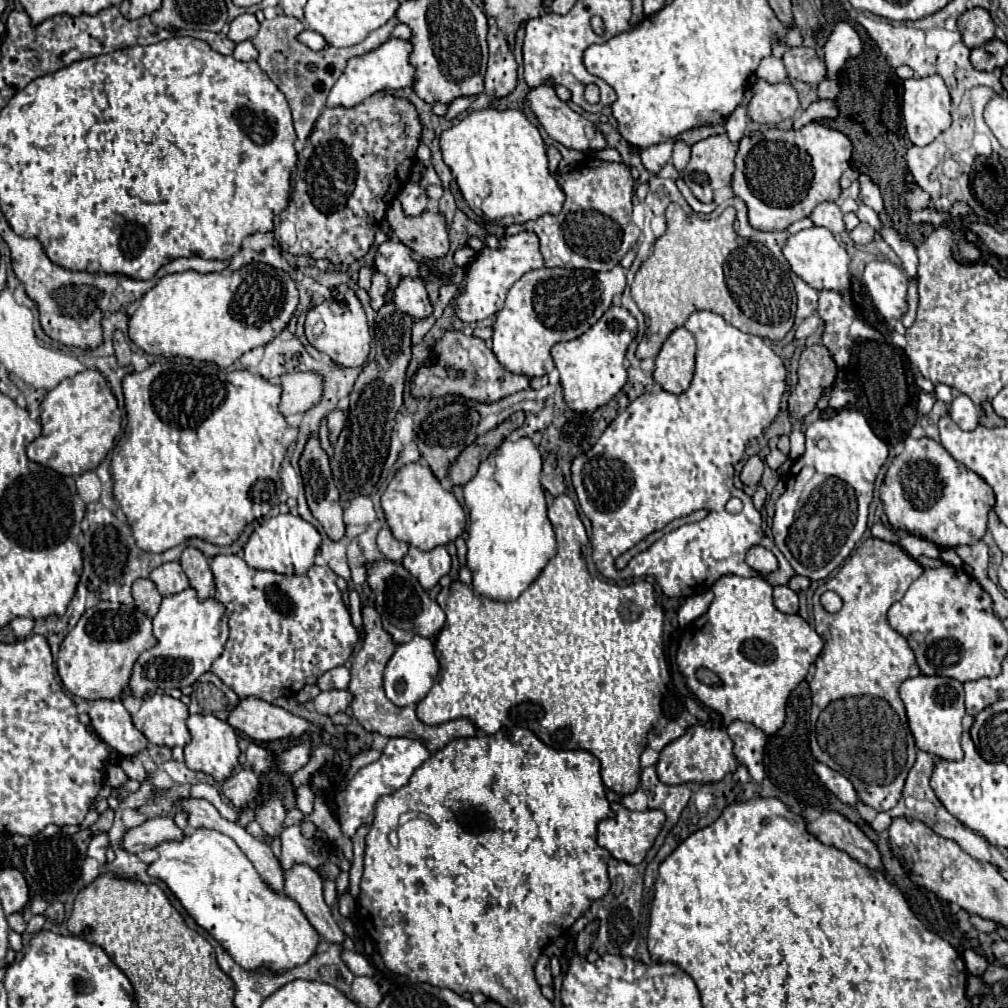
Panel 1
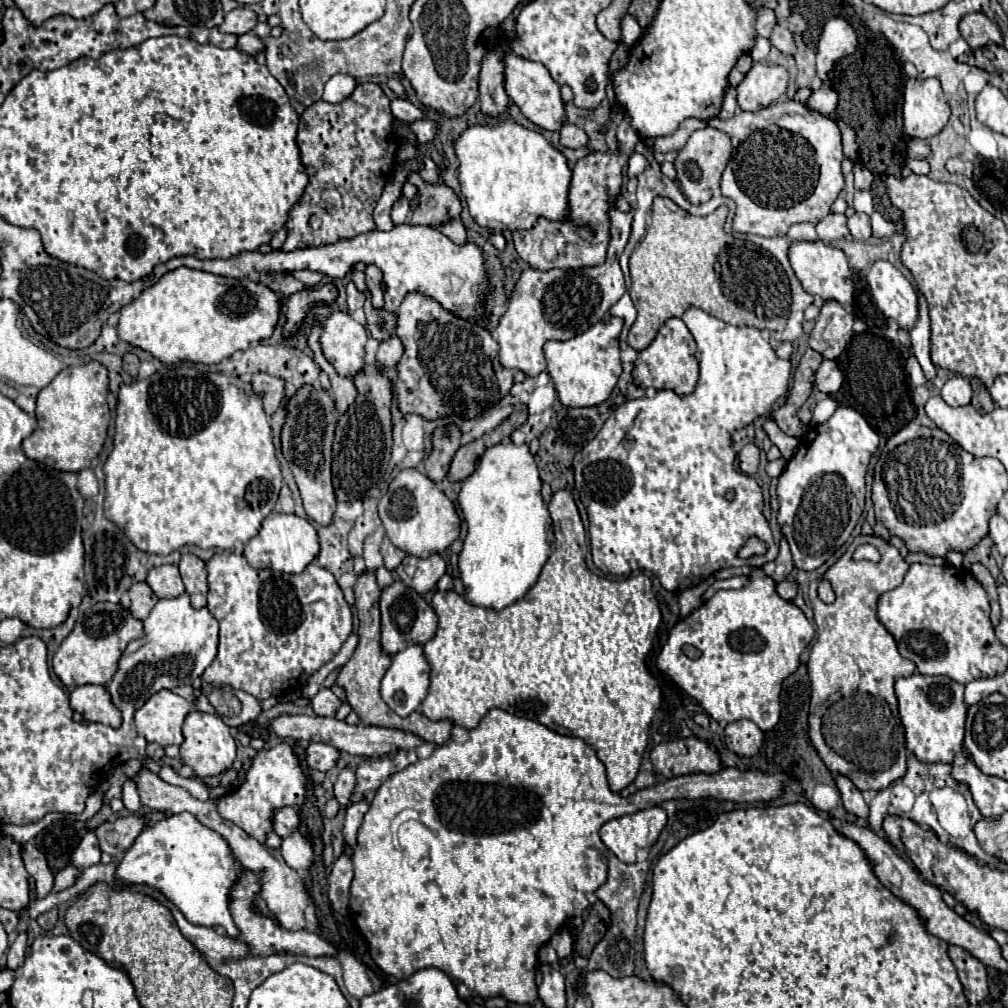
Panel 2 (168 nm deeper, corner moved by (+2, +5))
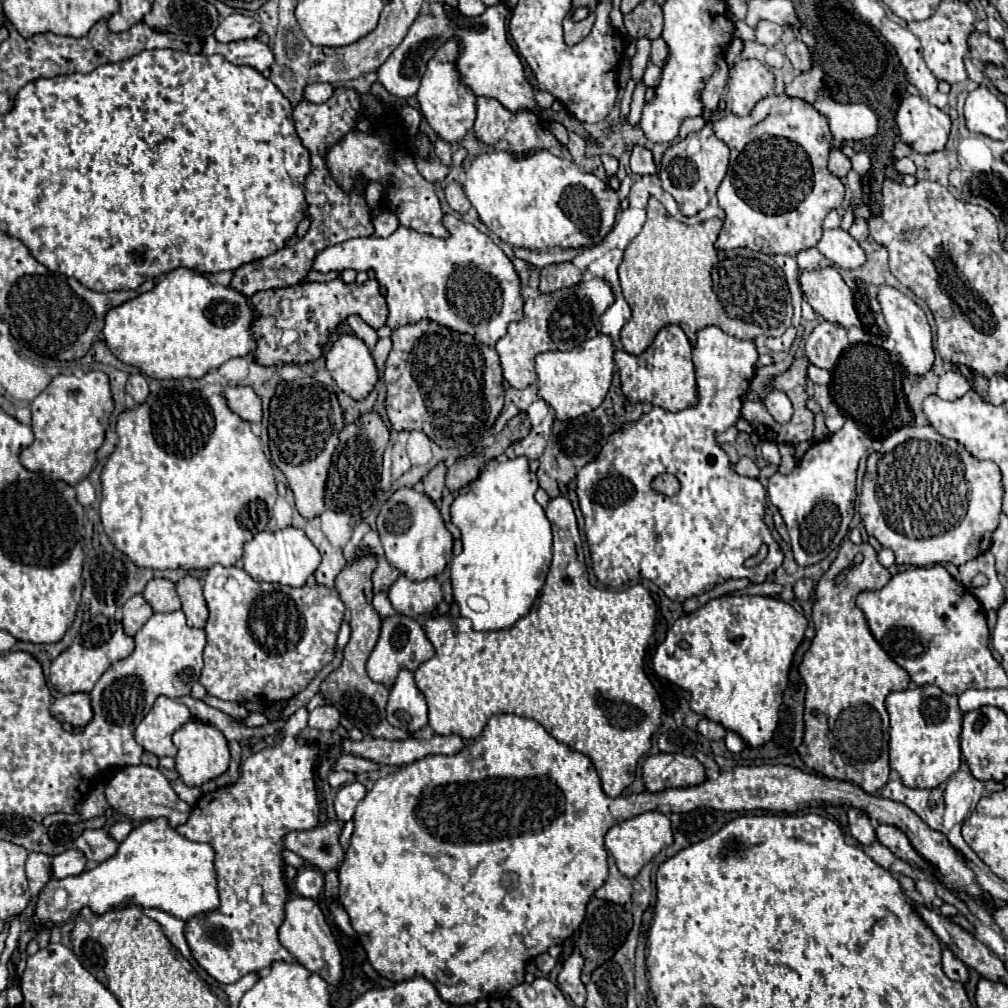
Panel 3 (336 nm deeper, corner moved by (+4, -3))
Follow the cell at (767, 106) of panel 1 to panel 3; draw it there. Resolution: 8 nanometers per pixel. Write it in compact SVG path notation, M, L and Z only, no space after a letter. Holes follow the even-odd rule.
M740 59L730 69L726 87L726 111L746 115L750 109L774 89L772 71L756 59Z

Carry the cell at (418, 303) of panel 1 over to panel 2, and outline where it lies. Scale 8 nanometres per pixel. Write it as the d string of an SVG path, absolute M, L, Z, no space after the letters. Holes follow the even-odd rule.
M412 291L398 309L398 333L406 351L398 361L398 405L402 413L438 419L448 413L472 419L496 405L514 385L514 371L500 367L498 343L488 331L462 321L432 297Z

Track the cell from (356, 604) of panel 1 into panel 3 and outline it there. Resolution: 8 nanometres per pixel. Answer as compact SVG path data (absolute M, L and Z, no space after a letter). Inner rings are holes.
M306 707L300 708L286 721L284 739L276 747L266 747L258 753L252 753L242 765L240 777L236 783L220 787L206 797L200 797L190 811L186 823L178 825L176 831L190 841L206 841L214 849L214 869L218 879L220 907L208 913L194 915L184 925L184 935L192 957L198 965L214 977L218 983L234 983L246 973L258 973L270 967L274 961L294 961L290 953L280 945L278 935L274 933L274 917L282 917L284 905L288 901L290 889L284 879L284 837L290 831L308 831L318 825L318 795L314 785L314 761L320 753L320 747L298 743L296 735L307 726L309 712Z

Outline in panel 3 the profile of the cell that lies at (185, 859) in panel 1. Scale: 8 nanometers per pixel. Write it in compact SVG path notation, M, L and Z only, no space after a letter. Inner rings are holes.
M164 817L144 821L130 831L130 835L118 845L118 851L110 859L82 871L80 875L50 879L38 893L36 909L28 919L28 925L34 931L44 931L52 929L54 925L64 925L84 907L92 909L96 915L102 915L124 905L156 907L186 921L198 913L218 909L216 873L212 861L214 849L210 849L210 845L194 843L182 837L174 827L168 825ZM58 887L66 889L70 895L68 905L62 911L56 911L54 905L54 889Z

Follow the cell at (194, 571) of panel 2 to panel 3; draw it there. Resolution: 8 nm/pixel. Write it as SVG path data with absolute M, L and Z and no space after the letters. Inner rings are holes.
M186 575L184 579L178 581L176 589L180 595L182 611L188 619L188 625L204 629L204 625L208 621L208 609L206 609L206 601L202 595L202 583L198 579Z

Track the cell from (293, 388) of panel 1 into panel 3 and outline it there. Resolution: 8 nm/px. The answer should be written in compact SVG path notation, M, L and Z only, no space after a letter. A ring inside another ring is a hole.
M230 385L230 387L224 387L222 395L226 399L226 405L236 415L240 415L244 421L260 423L260 419L262 419L262 401L254 393L254 389L242 387L242 385L236 385L236 387Z

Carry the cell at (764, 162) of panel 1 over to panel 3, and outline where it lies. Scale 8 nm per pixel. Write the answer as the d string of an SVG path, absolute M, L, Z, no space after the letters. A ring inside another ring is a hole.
M768 95L764 99L760 99L756 103L756 107L750 111L750 115L746 117L738 117L734 113L724 115L720 121L714 123L714 133L718 139L722 139L728 147L730 147L730 169L722 181L722 185L718 187L718 205L724 209L726 219L720 231L720 237L716 239L716 249L734 249L734 247L748 247L752 251L762 251L766 255L790 255L796 257L800 251L814 247L820 237L822 237L822 221L824 217L832 211L838 209L842 205L844 199L844 185L838 177L834 177L826 163L828 163L828 153L830 153L830 129L828 129L828 119L826 115L818 113L808 101L798 99L798 97L788 97L788 95Z

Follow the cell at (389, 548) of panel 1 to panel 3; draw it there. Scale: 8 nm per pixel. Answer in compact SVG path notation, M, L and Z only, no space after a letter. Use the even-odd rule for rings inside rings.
M378 557L378 567L376 571L372 573L372 591L374 593L382 593L382 591L388 591L390 585L400 577L398 569L390 567L386 557Z

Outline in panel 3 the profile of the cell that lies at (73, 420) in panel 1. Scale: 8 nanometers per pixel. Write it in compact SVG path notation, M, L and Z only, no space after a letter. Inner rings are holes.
M90 371L82 377L58 375L32 401L32 431L34 443L20 453L20 461L28 471L44 473L50 479L76 485L86 479L96 461L96 451L104 443L108 419L114 411L108 375Z

